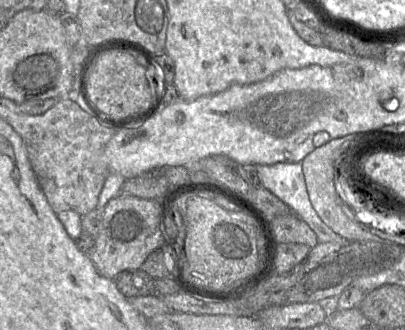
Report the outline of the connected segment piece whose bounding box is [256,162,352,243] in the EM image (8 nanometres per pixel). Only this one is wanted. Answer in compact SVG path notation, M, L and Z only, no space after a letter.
M302 163L256 165L262 186L284 202L315 232L318 243L352 242L344 240L328 227L313 208L302 170Z

